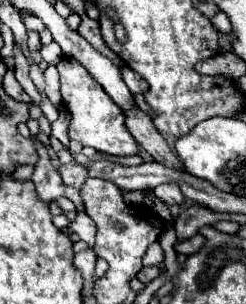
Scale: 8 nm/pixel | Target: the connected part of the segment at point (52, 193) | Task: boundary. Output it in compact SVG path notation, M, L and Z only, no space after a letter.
M33 136L33 142L35 142L37 154L39 154L39 162L35 164L35 170L33 170L31 180L35 184L35 190L37 190L39 198L45 200L45 202L51 202L51 200L66 197L73 202L77 210L81 210L83 208L83 201L79 190L67 186L61 180L59 172L51 164L51 158L47 154L47 148L37 140L37 136Z

